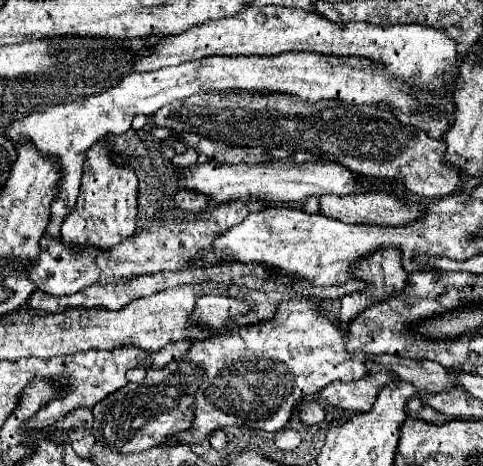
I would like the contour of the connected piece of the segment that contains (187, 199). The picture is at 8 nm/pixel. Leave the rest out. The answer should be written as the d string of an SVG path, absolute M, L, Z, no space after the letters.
M185 189L185 191L175 193L175 203L177 203L179 209L191 211L191 213L199 213L199 211L203 211L207 207L207 197Z

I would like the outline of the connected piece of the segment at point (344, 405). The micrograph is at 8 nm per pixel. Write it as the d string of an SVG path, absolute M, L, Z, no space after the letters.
M367 361L367 371L369 373L355 383L331 383L331 387L319 391L317 397L345 411L369 411L371 403L375 401L375 395L379 393L379 387L383 387L395 375L383 371L383 367L373 361Z

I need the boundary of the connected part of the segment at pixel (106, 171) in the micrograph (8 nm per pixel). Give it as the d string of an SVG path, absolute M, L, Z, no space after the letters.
M103 141L95 143L87 151L87 161L83 167L83 181L79 197L61 227L61 239L69 247L93 247L101 251L111 251L121 241L135 233L137 221L137 175L131 167L115 167L111 163L111 151Z

